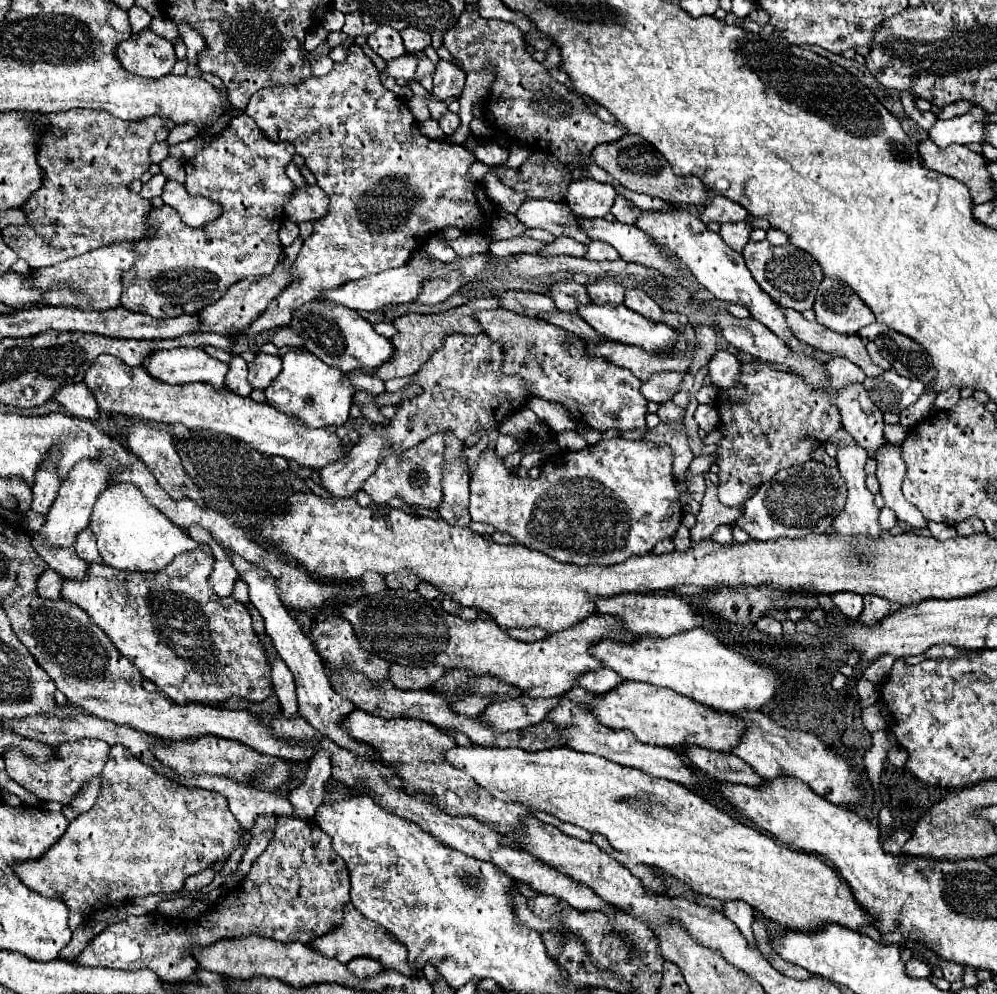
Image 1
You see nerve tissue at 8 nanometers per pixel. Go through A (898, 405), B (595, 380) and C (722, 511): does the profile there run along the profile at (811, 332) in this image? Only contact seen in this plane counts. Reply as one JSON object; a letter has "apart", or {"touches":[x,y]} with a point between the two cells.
{"A":{"touches":[876,375]},"B":"apart","C":"apart"}

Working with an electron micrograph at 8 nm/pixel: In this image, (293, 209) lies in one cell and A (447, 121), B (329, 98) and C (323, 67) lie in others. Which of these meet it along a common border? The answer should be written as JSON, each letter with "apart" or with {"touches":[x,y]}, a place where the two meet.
{"A":"apart","B":{"touches":[329,201]},"C":"apart"}

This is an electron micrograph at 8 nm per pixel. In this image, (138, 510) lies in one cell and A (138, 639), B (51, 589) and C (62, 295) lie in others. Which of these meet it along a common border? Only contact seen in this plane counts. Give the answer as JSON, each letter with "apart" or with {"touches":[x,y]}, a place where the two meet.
{"A":{"touches":[150,571]},"B":"apart","C":"apart"}

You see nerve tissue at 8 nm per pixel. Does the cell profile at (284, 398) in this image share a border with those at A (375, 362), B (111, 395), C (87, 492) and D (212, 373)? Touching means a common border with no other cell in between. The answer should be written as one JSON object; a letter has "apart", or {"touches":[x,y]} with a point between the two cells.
{"A":{"touches":[325,362]},"B":{"touches":[294,418]},"C":"apart","D":"apart"}

